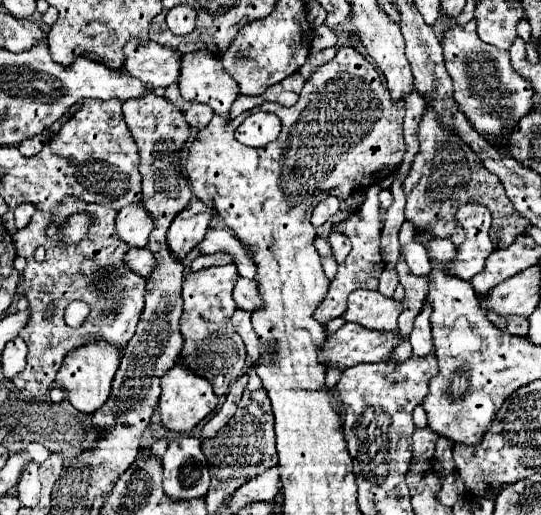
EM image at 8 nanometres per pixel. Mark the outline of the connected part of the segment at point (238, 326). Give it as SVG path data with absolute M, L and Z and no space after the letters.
M237 309L231 321L233 321L235 331L237 331L237 333L243 337L243 341L245 341L247 355L249 355L251 363L257 363L257 357L259 357L259 353L257 353L257 343L259 343L259 339L257 339L257 335L255 335L253 327L251 327L251 313Z

